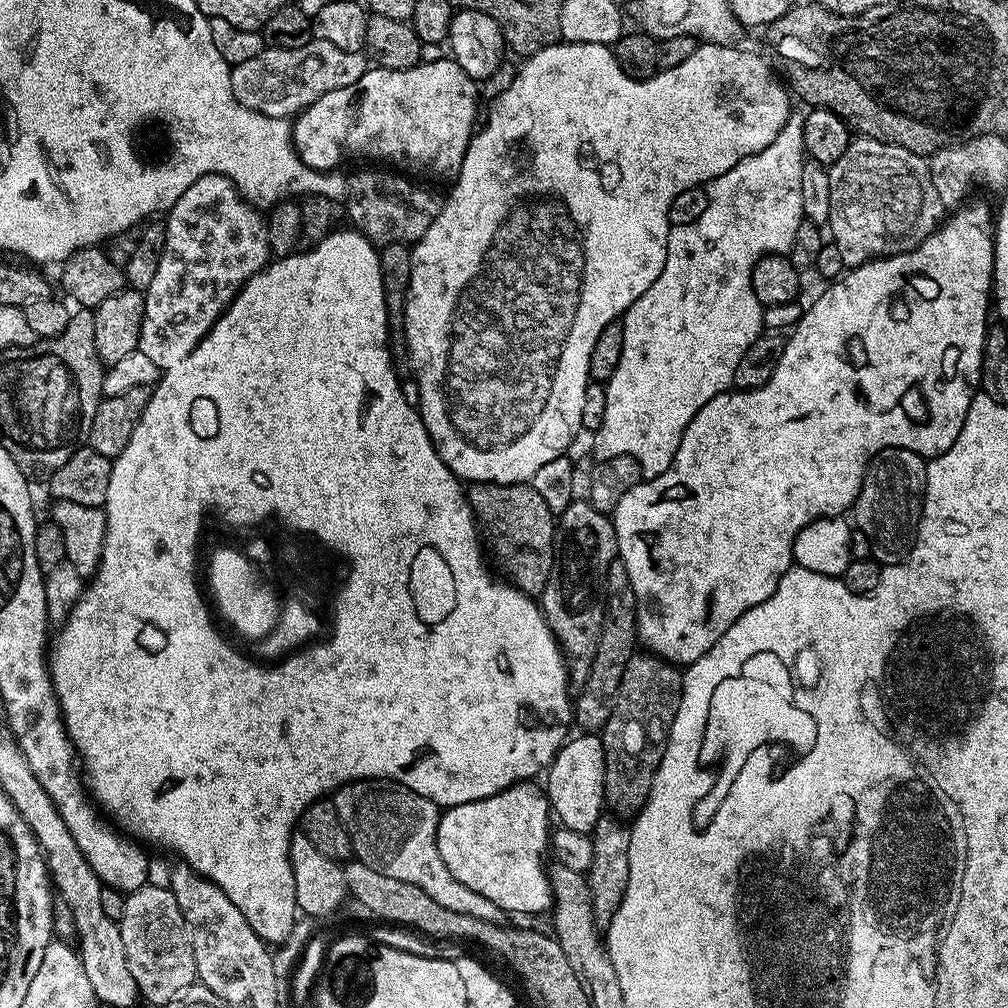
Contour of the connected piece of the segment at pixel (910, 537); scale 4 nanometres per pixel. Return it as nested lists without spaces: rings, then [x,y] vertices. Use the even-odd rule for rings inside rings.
[[[905,448],[882,450],[868,464],[860,493],[854,505],[855,527],[870,538],[872,559],[880,565],[902,564],[916,544],[920,516],[924,513],[925,457]]]

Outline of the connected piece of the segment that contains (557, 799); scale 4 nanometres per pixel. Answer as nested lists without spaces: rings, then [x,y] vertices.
[[[581,733],[566,740],[549,765],[546,791],[549,805],[563,827],[591,833],[604,810],[605,750],[603,739],[595,733]]]

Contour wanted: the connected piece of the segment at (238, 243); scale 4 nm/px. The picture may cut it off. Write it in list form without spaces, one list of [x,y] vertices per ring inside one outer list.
[[[206,174],[194,182],[174,202],[166,212],[164,248],[160,252],[158,274],[150,282],[144,293],[144,317],[140,327],[140,346],[138,351],[146,354],[154,366],[166,370],[178,366],[198,342],[214,326],[217,318],[227,310],[232,299],[244,287],[251,276],[256,275],[269,263],[268,230],[265,217],[259,216],[257,209],[247,203],[228,176]]]

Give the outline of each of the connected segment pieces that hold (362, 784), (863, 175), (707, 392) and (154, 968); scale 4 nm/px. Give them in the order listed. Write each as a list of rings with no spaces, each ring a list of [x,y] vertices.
[[[356,780],[336,789],[334,803],[338,818],[342,818],[350,834],[355,859],[389,878],[398,878],[398,882],[410,882],[418,886],[418,890],[426,890],[426,894],[446,906],[446,910],[483,920],[502,916],[498,906],[482,898],[482,894],[474,894],[470,886],[462,886],[462,882],[446,870],[436,841],[441,809],[430,802],[430,798],[422,798],[422,794],[402,786],[397,780]]]
[[[856,138],[827,171],[830,214],[826,228],[832,231],[831,243],[838,246],[845,269],[909,252],[945,219],[946,209],[938,190],[934,190],[928,160],[902,146]]]
[[[792,114],[789,115],[788,121],[782,126],[782,130],[778,130],[778,138],[774,138],[774,142],[770,142],[770,146],[766,146],[761,152],[755,152],[753,156],[742,158],[742,162],[738,162],[738,166],[726,170],[726,174],[722,174],[717,180],[707,185],[708,205],[706,210],[702,210],[702,218],[698,218],[692,224],[677,224],[669,231],[666,266],[662,270],[662,274],[658,274],[654,286],[650,286],[650,290],[646,290],[646,294],[642,294],[642,298],[638,298],[633,302],[622,317],[624,325],[622,358],[618,358],[618,370],[614,370],[614,374],[606,381],[606,384],[609,389],[628,389],[624,392],[625,404],[621,408],[616,398],[609,399],[608,411],[604,413],[600,427],[595,433],[595,436],[597,435],[597,444],[592,448],[597,461],[614,458],[615,456],[632,456],[640,463],[640,475],[644,480],[653,480],[662,474],[666,474],[666,470],[674,462],[674,458],[678,454],[678,446],[682,442],[682,434],[686,430],[686,426],[690,426],[694,414],[698,414],[698,410],[702,410],[702,406],[706,406],[706,402],[710,402],[710,398],[714,398],[720,392],[727,392],[733,387],[734,370],[738,370],[738,362],[742,358],[742,354],[746,354],[746,350],[750,350],[753,342],[765,331],[764,308],[758,302],[758,298],[754,294],[754,286],[752,285],[754,266],[764,256],[783,256],[791,253],[792,245],[796,242],[798,230],[806,220],[801,199],[802,168],[805,161],[804,116]]]
[[[149,882],[138,890],[127,893],[124,898],[124,913],[118,923],[122,934],[122,946],[126,946],[126,962],[130,966],[130,974],[134,974],[134,982],[141,997],[145,1001],[148,999],[152,1004],[168,1006],[192,984],[197,983],[197,979],[192,929],[186,926],[186,918],[182,910],[178,910],[178,898],[174,898],[171,888],[160,884]]]

